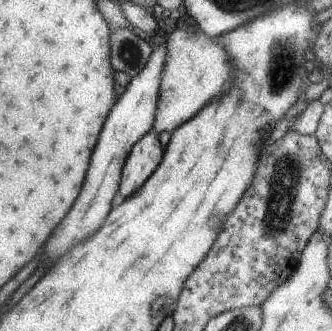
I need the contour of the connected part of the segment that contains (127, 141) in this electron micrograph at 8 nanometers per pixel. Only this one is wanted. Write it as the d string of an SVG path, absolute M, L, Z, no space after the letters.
M156 46L149 57L148 63L145 68L140 72L139 75L133 77L125 89L125 92L118 97L110 110L110 114L107 115L105 122L103 123L99 140L93 149L90 163L88 166L87 174L85 175L79 196L75 199L73 206L69 209L69 212L63 217L63 220L53 229L51 236L46 240L44 248L40 252L38 264L43 267L44 265L49 265L45 268L46 272L53 266L67 251L71 251L73 247L76 247L79 243L83 243L89 237L93 236L97 229L102 227L105 222L107 215L111 212L113 208L111 201L115 198L117 194L122 168L125 159L128 157L129 152L135 143L149 131L152 130L154 123L155 111L157 108L157 97L160 89L161 79L162 79L162 68L166 63L166 48L163 46Z

